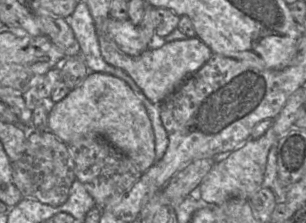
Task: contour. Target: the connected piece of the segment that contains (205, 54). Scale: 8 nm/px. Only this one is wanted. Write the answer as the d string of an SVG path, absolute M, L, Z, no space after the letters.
M107 21L94 22L103 59L110 65L125 71L153 103L161 104L189 76L196 73L213 55L211 49L199 38L175 40L160 47L150 47L138 57L122 53L107 31Z

